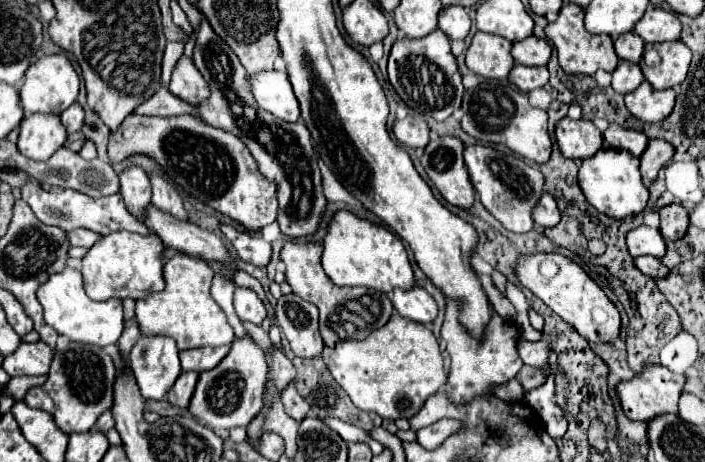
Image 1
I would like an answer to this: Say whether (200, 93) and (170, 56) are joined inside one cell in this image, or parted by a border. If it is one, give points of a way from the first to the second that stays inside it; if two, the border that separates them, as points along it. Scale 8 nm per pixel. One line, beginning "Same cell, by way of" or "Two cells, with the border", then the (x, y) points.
Two cells, with the border (167, 87), (169, 86), (175, 65), (177, 64), (177, 61), (180, 60), (180, 58), (182, 58), (183, 55)

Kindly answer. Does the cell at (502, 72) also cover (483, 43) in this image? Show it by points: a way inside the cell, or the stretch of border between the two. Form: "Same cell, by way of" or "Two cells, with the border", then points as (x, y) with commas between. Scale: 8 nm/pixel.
Same cell, by way of (501, 54)

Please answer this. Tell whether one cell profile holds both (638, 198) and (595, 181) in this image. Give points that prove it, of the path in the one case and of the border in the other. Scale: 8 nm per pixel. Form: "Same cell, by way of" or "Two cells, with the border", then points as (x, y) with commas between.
Same cell, by way of (616, 187)

